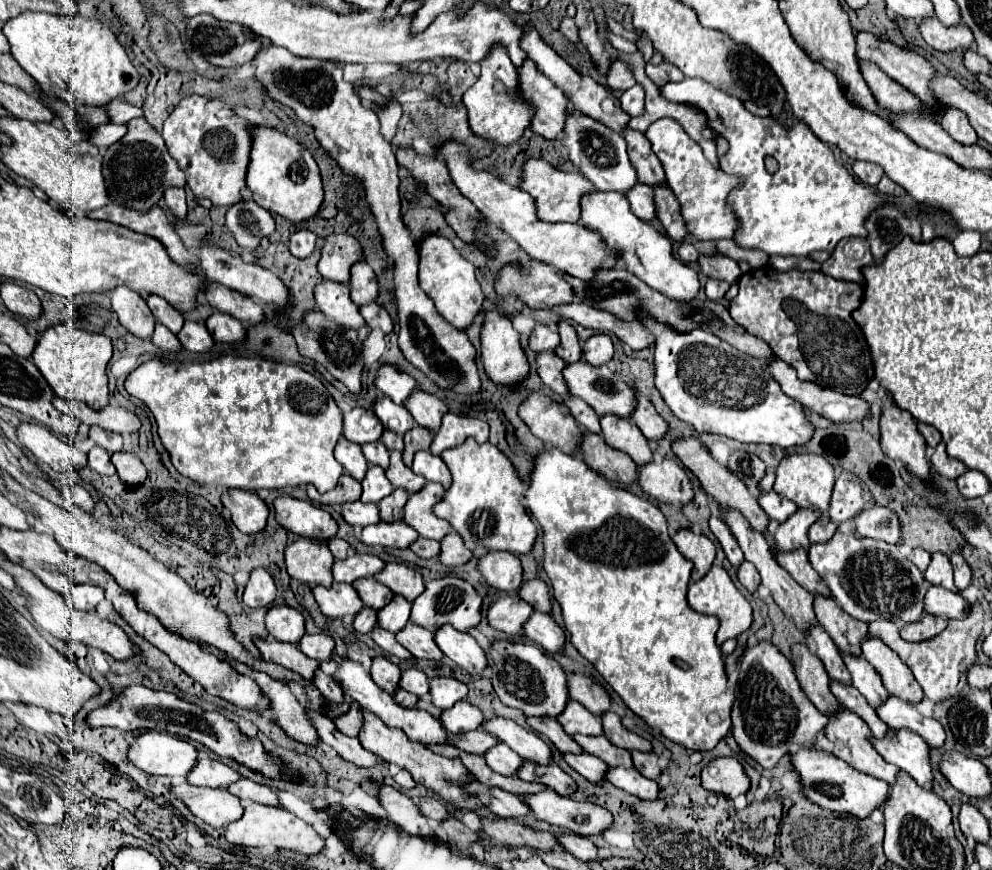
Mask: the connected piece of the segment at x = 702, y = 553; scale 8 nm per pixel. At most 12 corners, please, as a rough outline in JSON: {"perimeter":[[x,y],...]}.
{"perimeter":[[679,529],[673,543],[693,561],[691,579],[711,569],[717,549],[705,535]]}

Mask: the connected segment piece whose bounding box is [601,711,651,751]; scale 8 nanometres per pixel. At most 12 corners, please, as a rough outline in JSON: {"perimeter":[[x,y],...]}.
{"perimeter":[[613,711],[601,715],[605,737],[623,749],[651,751],[651,743],[621,725]]}

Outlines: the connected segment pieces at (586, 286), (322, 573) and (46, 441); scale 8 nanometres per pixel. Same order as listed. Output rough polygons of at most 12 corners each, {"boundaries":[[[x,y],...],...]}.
{"boundaries":[[[623,267],[581,281],[577,303],[623,321],[641,315],[681,333],[711,331],[761,359],[773,355],[717,301],[673,303]],[[301,537],[285,547],[287,573],[329,587],[335,559],[327,541]],[[21,421],[17,439],[53,471],[83,469],[87,455],[45,425]]]}

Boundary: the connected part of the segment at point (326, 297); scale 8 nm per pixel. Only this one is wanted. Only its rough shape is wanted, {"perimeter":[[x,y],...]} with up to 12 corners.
{"perimeter":[[323,279],[315,287],[325,317],[359,329],[365,325],[349,287]]}

